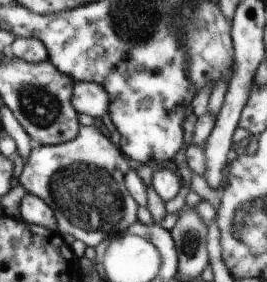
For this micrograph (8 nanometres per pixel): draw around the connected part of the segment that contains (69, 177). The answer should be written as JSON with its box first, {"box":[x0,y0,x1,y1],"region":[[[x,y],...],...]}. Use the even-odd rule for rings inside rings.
{"box":[17,125,139,247],"region":[[[81,125],[77,137],[71,141],[32,149],[17,184],[51,207],[60,233],[95,247],[105,239],[126,232],[139,221],[139,205],[125,187],[125,175],[130,169],[128,162],[110,138],[93,125]]]}

